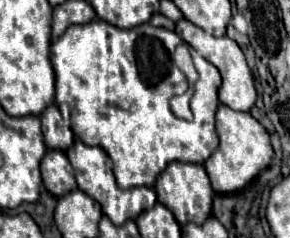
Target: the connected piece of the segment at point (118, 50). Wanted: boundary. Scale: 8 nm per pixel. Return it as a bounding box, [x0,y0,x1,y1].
[51,18,221,188]

